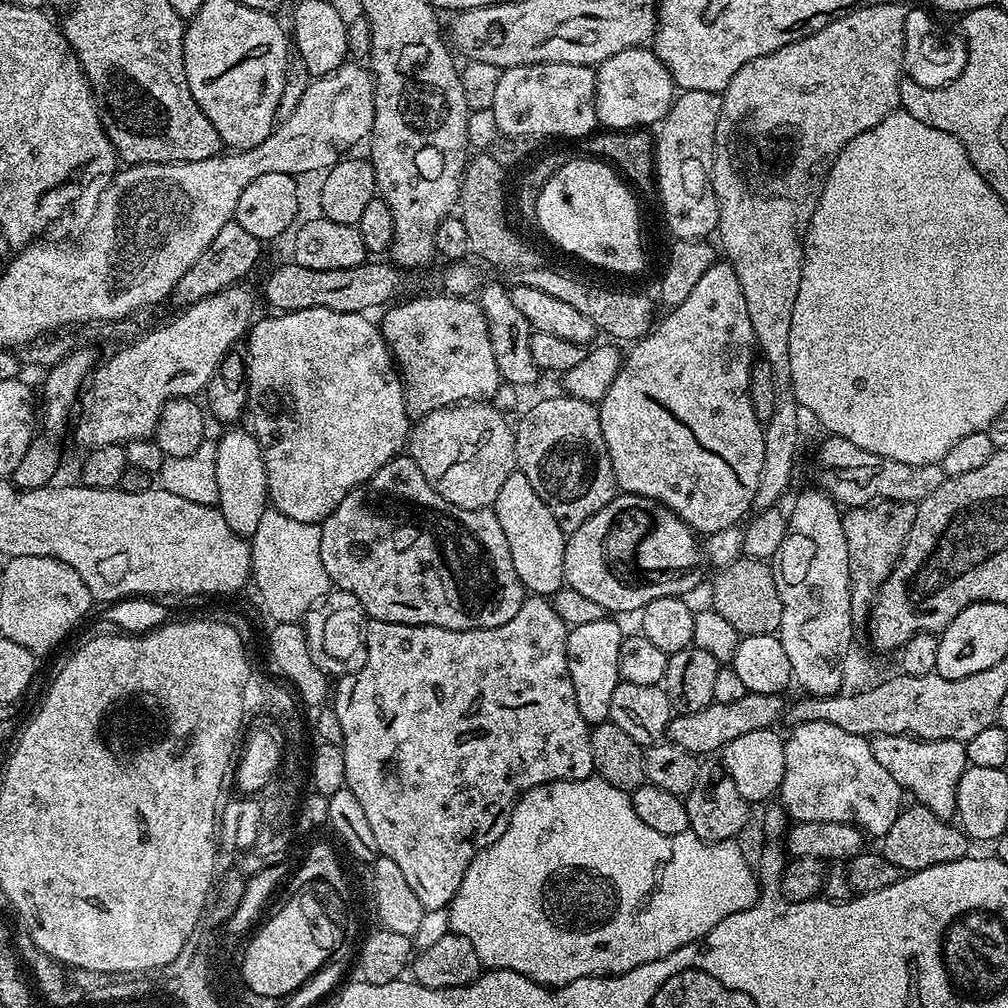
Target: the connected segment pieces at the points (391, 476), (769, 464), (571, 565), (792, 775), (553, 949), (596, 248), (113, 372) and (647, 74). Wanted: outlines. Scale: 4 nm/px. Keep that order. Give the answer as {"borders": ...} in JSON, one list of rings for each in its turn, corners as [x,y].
{"borders":[[[[401,454],[386,462],[367,484],[360,484],[320,524],[322,566],[339,591],[354,594],[371,619],[391,624],[425,624],[446,630],[502,626],[518,614],[526,599],[524,583],[514,570],[510,545],[492,508],[462,510],[450,506],[422,478],[412,457]]],[[[882,2],[882,3],[881,3],[881,4],[879,4],[879,5],[878,5],[878,6],[866,6],[866,7],[865,7],[865,8],[853,8],[853,9],[852,9],[852,11],[850,11],[850,12],[846,12],[846,13],[843,13],[843,14],[841,14],[841,15],[839,15],[839,16],[837,16],[837,17],[835,17],[835,18],[833,18],[833,19],[832,19],[832,20],[831,20],[831,22],[829,22],[829,24],[827,24],[827,25],[826,25],[826,26],[822,26],[822,30],[818,30],[818,31],[817,31],[817,32],[815,32],[815,33],[814,33],[814,34],[810,34],[810,35],[809,35],[809,36],[803,36],[803,38],[802,38],[802,39],[800,39],[800,40],[795,40],[795,41],[794,41],[794,42],[790,42],[790,43],[789,43],[789,44],[787,44],[787,45],[786,45],[786,46],[782,46],[782,47],[781,47],[781,48],[779,48],[779,49],[778,49],[778,50],[774,50],[774,51],[773,51],[773,52],[771,52],[771,53],[770,53],[770,54],[762,54],[762,58],[754,58],[754,62],[746,62],[746,66],[742,66],[742,70],[738,70],[738,74],[734,74],[734,78],[730,78],[730,82],[729,82],[729,83],[728,83],[728,85],[726,85],[726,86],[725,86],[725,88],[724,88],[724,91],[723,91],[723,93],[722,93],[722,95],[721,95],[721,98],[720,98],[720,101],[721,101],[721,102],[722,102],[722,110],[721,110],[721,111],[720,111],[720,113],[719,113],[719,114],[718,114],[718,118],[717,118],[717,119],[716,119],[716,149],[714,149],[714,151],[713,151],[713,152],[712,152],[712,185],[713,185],[713,186],[714,186],[714,194],[715,194],[715,195],[716,195],[716,201],[717,201],[717,202],[718,202],[718,210],[719,210],[719,211],[720,211],[720,227],[719,227],[719,229],[718,229],[718,237],[719,237],[719,236],[720,236],[720,244],[721,244],[721,245],[720,245],[720,244],[719,244],[719,247],[720,247],[720,248],[721,248],[721,249],[722,249],[722,252],[723,252],[723,248],[722,248],[722,247],[724,247],[724,252],[725,252],[725,254],[726,254],[726,255],[728,255],[728,256],[725,256],[725,257],[726,257],[726,260],[727,260],[727,263],[729,263],[729,264],[731,264],[731,266],[732,266],[732,269],[733,269],[733,270],[734,270],[734,274],[738,274],[738,282],[739,282],[739,283],[740,283],[740,285],[741,285],[741,286],[742,286],[742,298],[746,298],[746,311],[747,311],[747,312],[748,312],[748,313],[749,313],[749,314],[750,314],[750,326],[754,326],[754,338],[755,338],[755,339],[756,339],[756,347],[757,347],[757,349],[758,349],[758,352],[759,352],[759,355],[760,355],[760,356],[761,356],[761,357],[762,357],[762,360],[763,360],[763,363],[765,363],[765,364],[768,364],[768,365],[769,365],[769,366],[770,366],[770,370],[771,370],[771,371],[772,371],[772,377],[773,377],[773,378],[774,378],[774,390],[775,390],[775,391],[776,391],[776,394],[775,394],[775,396],[774,396],[774,414],[773,414],[773,415],[772,415],[772,416],[771,416],[771,417],[770,417],[770,418],[769,418],[769,420],[768,420],[768,421],[767,421],[767,422],[766,422],[766,423],[765,423],[765,424],[764,424],[764,425],[763,425],[763,429],[764,429],[764,449],[763,449],[763,450],[762,450],[762,478],[761,478],[761,479],[760,479],[760,481],[759,481],[759,482],[758,482],[758,494],[757,494],[757,495],[756,495],[756,502],[755,502],[755,507],[756,507],[756,508],[757,508],[757,509],[760,509],[760,510],[763,510],[763,509],[765,509],[765,508],[775,508],[775,507],[777,507],[777,505],[779,505],[779,504],[780,504],[780,503],[781,503],[781,502],[780,502],[780,501],[779,501],[779,500],[780,500],[780,495],[782,495],[782,494],[783,494],[783,492],[784,492],[784,491],[786,491],[786,490],[787,490],[787,488],[788,488],[788,487],[790,487],[790,486],[791,486],[791,484],[792,484],[792,471],[794,471],[794,470],[795,470],[795,468],[796,468],[796,451],[798,451],[798,450],[799,450],[799,448],[800,448],[800,416],[801,416],[801,417],[802,417],[802,409],[801,409],[801,407],[800,407],[800,404],[799,404],[799,403],[798,403],[798,401],[796,401],[796,395],[795,395],[795,394],[794,394],[794,390],[793,390],[793,389],[792,389],[792,379],[791,379],[791,378],[790,378],[790,318],[791,318],[791,316],[792,316],[792,315],[794,315],[794,301],[795,301],[795,300],[797,300],[797,298],[798,298],[798,282],[802,282],[802,266],[803,266],[803,265],[804,265],[804,235],[806,235],[806,234],[807,234],[807,232],[808,232],[808,223],[809,223],[809,222],[810,222],[810,218],[811,218],[811,217],[812,217],[812,211],[814,211],[814,209],[815,209],[815,208],[816,208],[816,203],[817,203],[817,202],[818,202],[818,198],[819,198],[819,197],[820,197],[820,191],[822,191],[822,190],[823,190],[823,188],[824,188],[824,179],[826,179],[826,178],[827,178],[827,177],[828,177],[828,175],[829,175],[829,174],[830,174],[830,170],[831,170],[831,169],[832,169],[832,167],[833,167],[833,166],[834,166],[834,162],[835,162],[835,161],[836,161],[836,159],[837,159],[837,158],[838,158],[838,154],[842,154],[842,150],[843,150],[843,149],[844,149],[844,148],[845,148],[845,147],[846,147],[846,146],[847,146],[847,145],[848,145],[848,144],[849,144],[849,143],[850,143],[850,141],[852,141],[852,140],[853,140],[853,139],[854,139],[854,138],[858,138],[858,134],[862,134],[862,133],[863,133],[863,132],[865,132],[865,131],[866,131],[866,130],[870,130],[870,129],[871,129],[871,128],[873,128],[873,127],[874,127],[874,126],[878,126],[878,122],[882,122],[882,118],[886,118],[886,117],[887,117],[887,116],[889,116],[889,115],[890,115],[890,113],[891,113],[891,112],[895,112],[895,111],[897,111],[897,109],[899,109],[899,108],[900,108],[900,82],[901,82],[901,79],[902,79],[902,73],[903,73],[903,71],[904,71],[904,66],[903,66],[903,50],[904,50],[904,23],[905,23],[905,22],[906,22],[906,16],[907,16],[907,12],[908,12],[908,8],[907,8],[907,7],[905,7],[905,5],[903,5],[903,6],[902,6],[902,5],[900,5],[900,4],[888,4],[888,2]]],[[[618,494],[598,514],[591,516],[574,530],[564,545],[564,583],[585,598],[598,602],[605,613],[639,613],[654,598],[687,597],[700,584],[702,544],[690,525],[682,522],[665,504],[645,496]]],[[[821,720],[797,724],[789,732],[792,733],[787,733],[784,742],[786,774],[782,774],[782,786],[778,793],[779,803],[789,817],[796,822],[853,824],[869,837],[883,838],[886,830],[894,826],[894,818],[898,818],[902,810],[903,788],[894,782],[890,770],[884,769],[878,758],[874,758],[871,743],[858,734],[850,734],[850,730],[842,730]]],[[[593,774],[584,780],[555,780],[534,786],[521,796],[506,826],[506,834],[502,834],[498,842],[479,852],[474,862],[470,862],[466,878],[462,878],[462,886],[458,886],[458,894],[454,894],[452,903],[447,907],[448,927],[462,938],[470,938],[470,946],[478,950],[478,958],[485,969],[514,970],[535,984],[549,988],[558,988],[561,984],[569,984],[587,976],[620,976],[658,958],[666,958],[666,954],[674,954],[674,950],[682,946],[704,939],[707,932],[722,922],[722,918],[730,918],[730,914],[738,914],[738,910],[746,910],[751,904],[757,903],[758,877],[738,845],[730,840],[709,844],[707,840],[699,840],[691,830],[682,834],[658,834],[658,830],[646,826],[646,822],[638,818],[631,795],[618,790],[618,786],[610,786],[610,782],[601,776]]],[[[565,159],[550,182],[542,186],[536,199],[534,223],[544,231],[545,238],[562,251],[596,268],[632,276],[644,268],[644,240],[640,237],[637,193],[611,164],[583,159]]],[[[243,283],[234,284],[231,288],[222,290],[218,294],[202,298],[197,302],[197,304],[187,305],[187,307],[181,311],[184,313],[182,313],[181,316],[174,317],[173,320],[165,326],[165,328],[156,328],[153,330],[153,332],[146,333],[144,337],[141,335],[139,338],[133,339],[131,343],[129,343],[133,343],[129,346],[129,348],[118,349],[117,352],[105,362],[105,364],[104,361],[97,363],[78,401],[78,416],[80,412],[80,418],[77,420],[77,422],[75,419],[74,422],[74,432],[76,428],[76,440],[81,444],[82,447],[84,447],[84,450],[91,450],[93,448],[97,448],[98,446],[106,446],[107,444],[126,445],[131,440],[142,440],[151,437],[156,431],[156,423],[158,423],[160,420],[160,416],[164,413],[164,408],[169,402],[172,400],[177,400],[178,398],[182,398],[183,396],[187,396],[189,398],[199,397],[199,392],[201,395],[201,393],[207,389],[209,382],[212,381],[212,375],[218,369],[220,369],[220,364],[224,361],[225,356],[229,355],[229,353],[235,349],[232,347],[234,347],[239,340],[241,343],[241,341],[245,339],[246,333],[250,325],[253,323],[254,317],[257,315],[257,313],[255,314],[256,300],[254,297],[252,297],[251,290],[244,287],[245,285]]],[[[651,47],[622,50],[596,68],[596,118],[608,130],[644,130],[659,125],[678,89]]]]}

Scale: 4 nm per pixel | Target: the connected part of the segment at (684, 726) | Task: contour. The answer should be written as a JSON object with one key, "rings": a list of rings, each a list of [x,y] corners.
{"rings":[[[748,692],[742,698],[738,698],[738,702],[725,704],[713,702],[697,712],[682,712],[673,715],[668,723],[666,736],[671,743],[697,754],[719,753],[730,742],[734,742],[734,738],[739,738],[742,734],[750,734],[750,730],[762,730],[779,725],[786,707],[784,699],[783,695],[766,694],[763,696]]]}

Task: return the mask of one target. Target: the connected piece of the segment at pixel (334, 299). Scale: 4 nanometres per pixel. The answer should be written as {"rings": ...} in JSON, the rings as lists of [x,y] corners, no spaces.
{"rings":[[[295,262],[287,263],[274,269],[264,280],[264,300],[272,307],[269,309],[277,313],[325,308],[368,314],[371,313],[371,308],[383,309],[405,295],[405,273],[391,262],[365,262],[346,270],[306,270],[306,266],[298,266]]]}

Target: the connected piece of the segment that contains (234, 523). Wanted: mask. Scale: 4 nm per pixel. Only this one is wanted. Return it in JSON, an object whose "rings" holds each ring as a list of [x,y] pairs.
{"rings":[[[234,428],[217,439],[216,481],[218,500],[216,503],[220,513],[239,536],[250,538],[258,528],[262,515],[267,512],[268,479],[266,478],[265,460],[262,458],[261,446],[256,437],[247,429]]]}

